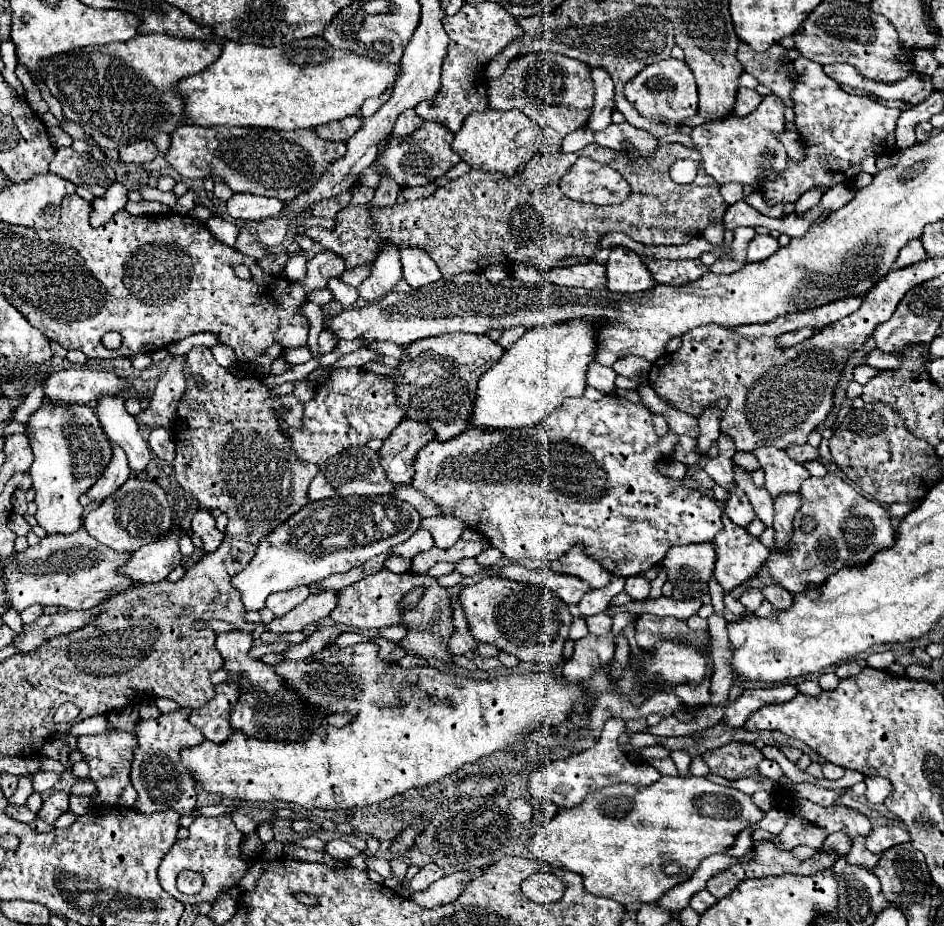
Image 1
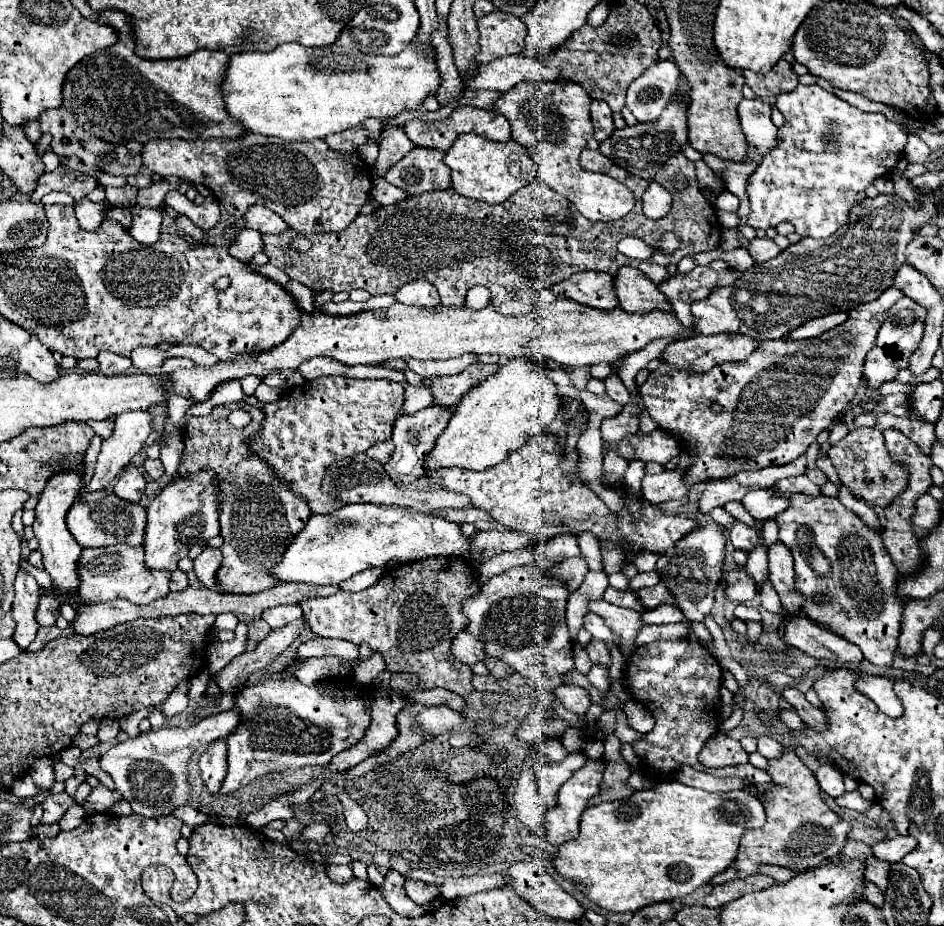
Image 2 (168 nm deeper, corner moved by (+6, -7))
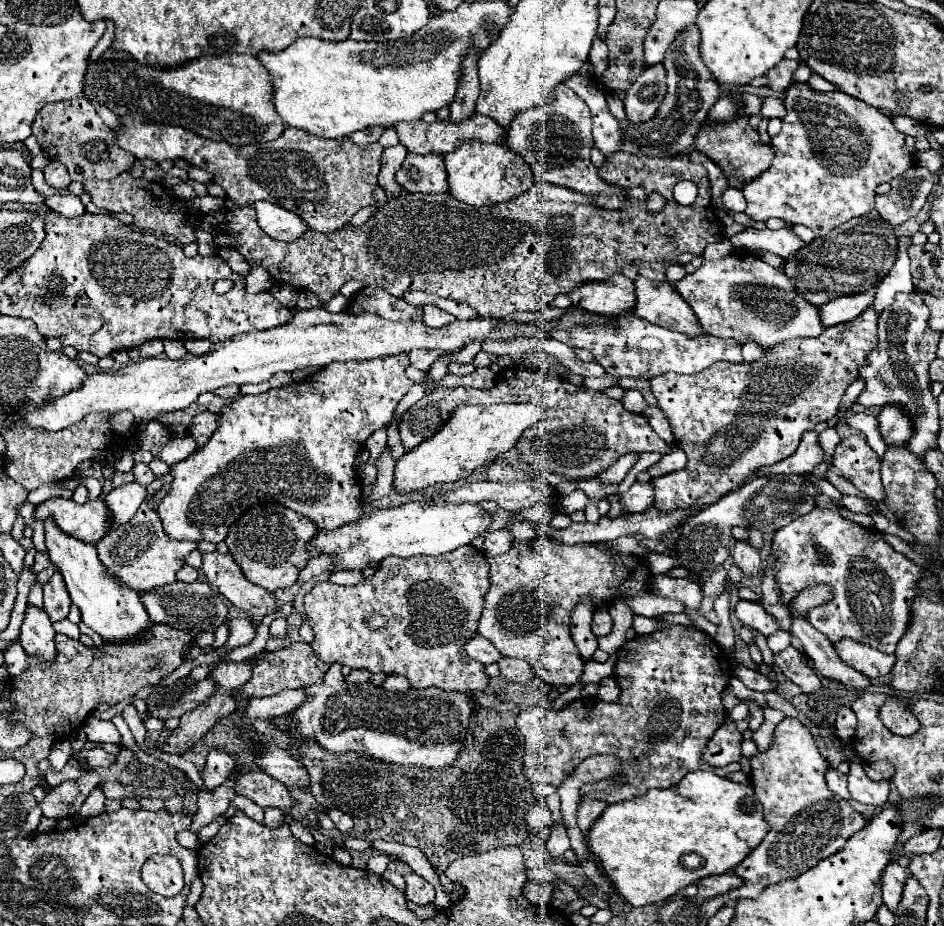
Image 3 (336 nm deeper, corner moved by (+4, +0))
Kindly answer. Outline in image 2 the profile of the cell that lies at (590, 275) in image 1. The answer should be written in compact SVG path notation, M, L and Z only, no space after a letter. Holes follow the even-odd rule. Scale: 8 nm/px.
M578 272L576 276L556 284L552 292L556 298L568 298L578 304L606 312L620 306L612 288L612 276L602 272Z

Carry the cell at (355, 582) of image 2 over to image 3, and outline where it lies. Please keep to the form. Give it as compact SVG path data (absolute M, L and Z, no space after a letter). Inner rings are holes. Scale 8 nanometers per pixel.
M336 571L330 575L332 583L340 583L340 585L358 585L362 583L366 577L360 571Z

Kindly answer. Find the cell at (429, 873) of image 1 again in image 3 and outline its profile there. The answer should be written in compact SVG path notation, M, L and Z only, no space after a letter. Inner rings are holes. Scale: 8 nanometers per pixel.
M408 873L404 875L404 879L406 879L406 897L410 901L414 901L416 905L428 905L434 901L434 887L420 875Z

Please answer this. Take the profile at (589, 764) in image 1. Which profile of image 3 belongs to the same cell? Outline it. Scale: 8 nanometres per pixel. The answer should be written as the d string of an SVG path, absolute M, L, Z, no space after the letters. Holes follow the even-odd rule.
M554 823L550 829L552 829L552 835L548 839L548 853L552 857L562 857L570 849L570 839L566 835L566 825L564 823Z

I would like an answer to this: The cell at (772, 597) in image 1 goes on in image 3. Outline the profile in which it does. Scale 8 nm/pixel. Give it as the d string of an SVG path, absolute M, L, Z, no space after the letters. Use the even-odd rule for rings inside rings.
M840 639L836 643L832 643L836 655L840 657L840 661L844 661L846 665L850 665L852 669L866 673L866 677L876 679L886 675L892 667L896 657L894 655L886 655L878 649L866 647L854 639Z

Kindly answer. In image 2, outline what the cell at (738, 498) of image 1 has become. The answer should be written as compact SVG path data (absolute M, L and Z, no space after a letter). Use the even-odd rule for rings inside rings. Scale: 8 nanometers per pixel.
M736 520L734 526L730 528L730 542L732 542L732 546L734 546L736 550L752 552L752 550L758 546L760 538L758 538L756 530L752 530L752 528L748 528L746 524L742 524L742 522Z

